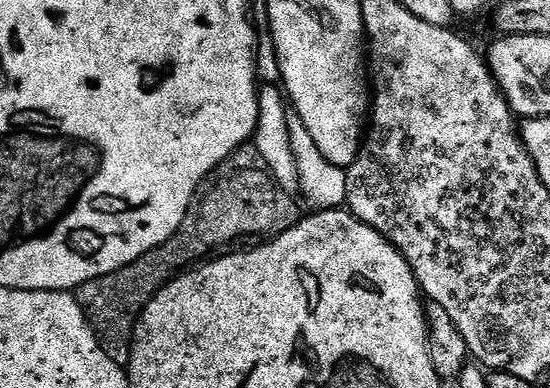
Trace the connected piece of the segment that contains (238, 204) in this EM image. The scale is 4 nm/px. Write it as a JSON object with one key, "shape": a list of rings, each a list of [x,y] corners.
{"shape":[[[254,145],[241,146],[230,154],[212,174],[204,178],[199,193],[187,209],[181,228],[168,242],[145,252],[145,256],[133,260],[133,264],[78,287],[78,304],[87,323],[99,334],[99,343],[109,360],[126,367],[131,358],[135,325],[143,315],[143,308],[149,300],[153,300],[160,288],[188,268],[227,254],[251,250],[289,232],[289,228],[298,224],[301,217],[300,203],[295,203],[295,200],[285,192],[285,188],[281,188],[281,184],[277,184],[269,164],[265,164],[265,156],[261,156]]]}

